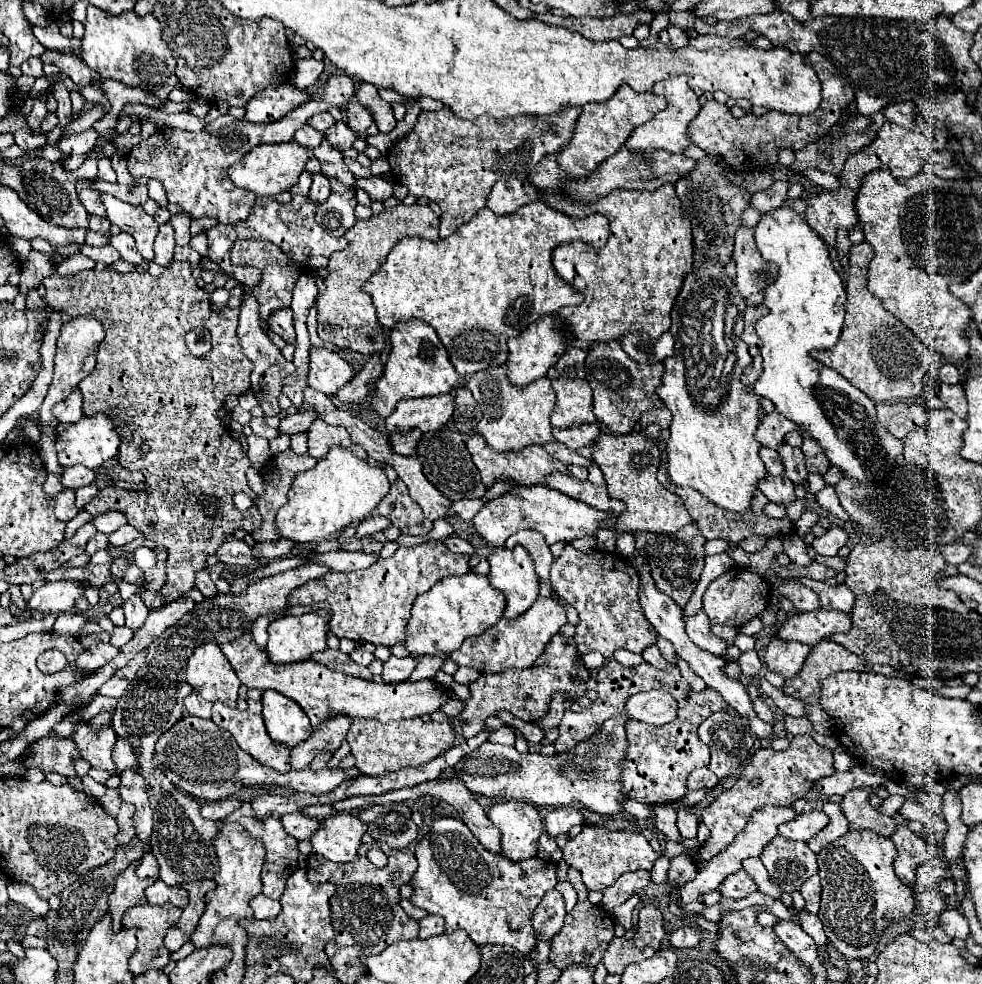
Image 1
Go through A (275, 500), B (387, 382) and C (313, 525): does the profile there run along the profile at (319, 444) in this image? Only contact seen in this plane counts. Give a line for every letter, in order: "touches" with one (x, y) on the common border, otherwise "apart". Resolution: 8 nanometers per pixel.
A: touches (312, 456)
B: apart
C: touches (344, 447)

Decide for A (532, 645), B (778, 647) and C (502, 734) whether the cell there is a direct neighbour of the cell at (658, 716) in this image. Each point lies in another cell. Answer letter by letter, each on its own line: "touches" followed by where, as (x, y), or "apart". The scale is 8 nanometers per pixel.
A: apart
B: apart
C: touches (500, 744)

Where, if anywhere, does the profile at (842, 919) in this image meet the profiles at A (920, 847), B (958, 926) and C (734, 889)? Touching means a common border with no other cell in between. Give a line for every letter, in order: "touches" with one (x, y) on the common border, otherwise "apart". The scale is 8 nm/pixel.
A: touches (893, 865)
B: apart
C: apart

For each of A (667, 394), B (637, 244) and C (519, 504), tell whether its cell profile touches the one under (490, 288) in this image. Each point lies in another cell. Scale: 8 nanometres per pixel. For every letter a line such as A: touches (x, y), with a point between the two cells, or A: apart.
A: apart
B: touches (575, 241)
C: apart

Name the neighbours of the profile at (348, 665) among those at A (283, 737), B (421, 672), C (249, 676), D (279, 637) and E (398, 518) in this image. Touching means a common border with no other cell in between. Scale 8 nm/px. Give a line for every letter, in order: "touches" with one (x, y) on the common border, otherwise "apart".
A: apart
B: apart
C: touches (341, 671)
D: touches (317, 652)
E: apart

